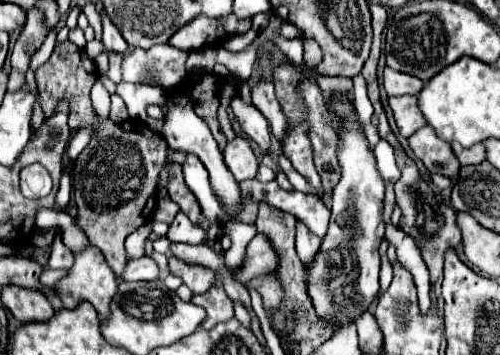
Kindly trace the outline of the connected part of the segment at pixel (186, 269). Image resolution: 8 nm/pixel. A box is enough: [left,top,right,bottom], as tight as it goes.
[168,255,214,293]

